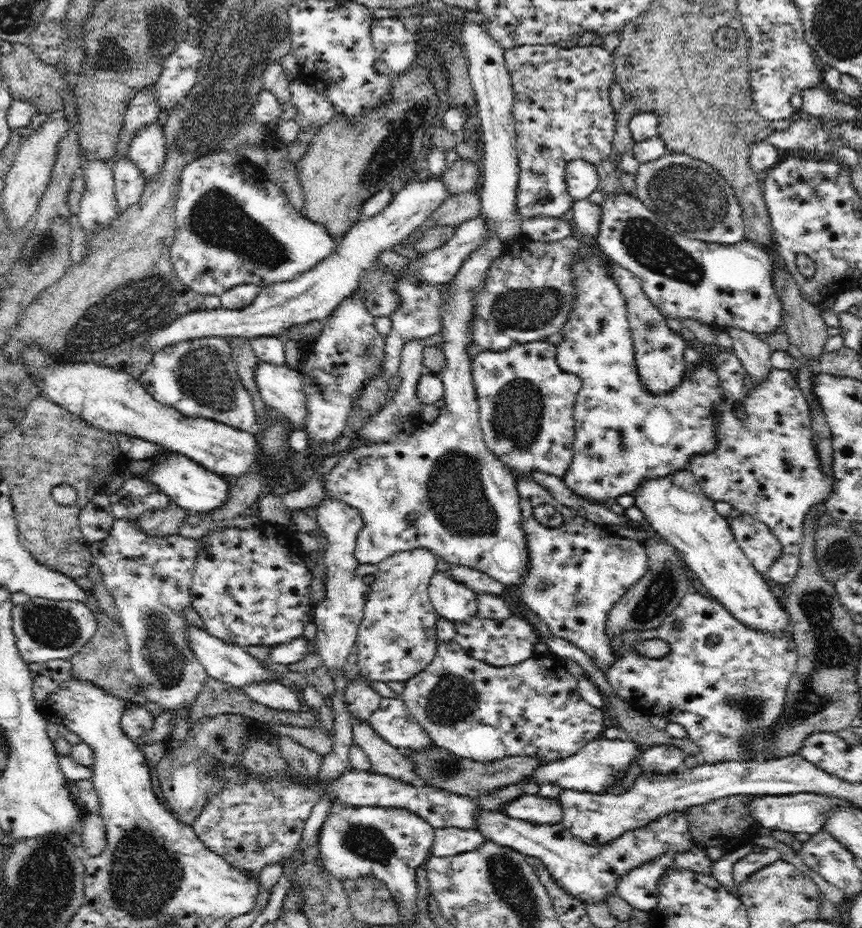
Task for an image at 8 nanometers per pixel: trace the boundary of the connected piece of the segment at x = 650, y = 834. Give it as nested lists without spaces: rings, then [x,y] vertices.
[[[480,810],[477,828],[486,840],[493,840],[507,848],[518,850],[526,858],[542,860],[554,883],[582,902],[605,901],[608,895],[617,893],[617,880],[633,868],[656,860],[666,852],[688,852],[696,845],[685,813],[674,812],[651,824],[627,831],[608,845],[592,845],[576,838],[562,823],[535,824],[514,819],[502,811]]]

